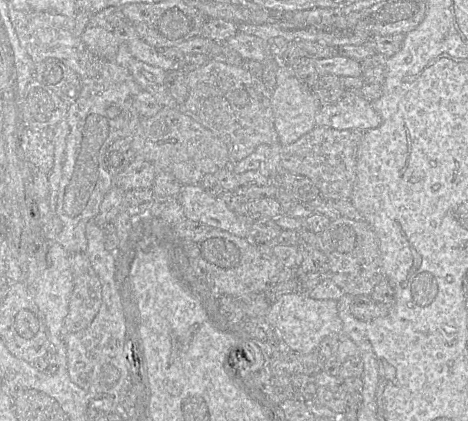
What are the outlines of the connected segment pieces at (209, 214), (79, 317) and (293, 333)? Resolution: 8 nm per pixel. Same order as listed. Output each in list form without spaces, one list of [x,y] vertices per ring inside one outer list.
[[[200,184],[183,185],[177,199],[186,219],[250,239],[251,230],[246,222],[219,196],[208,193]]]
[[[86,252],[70,254],[74,288],[68,313],[64,319],[65,333],[78,332],[87,328],[102,303],[101,282]]]
[[[306,292],[284,294],[271,303],[265,316],[267,322],[279,334],[279,345],[299,354],[317,352],[321,342],[331,334],[342,334],[342,320],[335,300],[318,300]]]

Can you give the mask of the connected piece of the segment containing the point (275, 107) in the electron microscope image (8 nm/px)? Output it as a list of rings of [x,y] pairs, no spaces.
[[[280,64],[276,87],[271,94],[274,125],[282,146],[290,145],[316,127],[316,116],[320,110],[319,101],[309,86],[296,77],[291,67]]]

